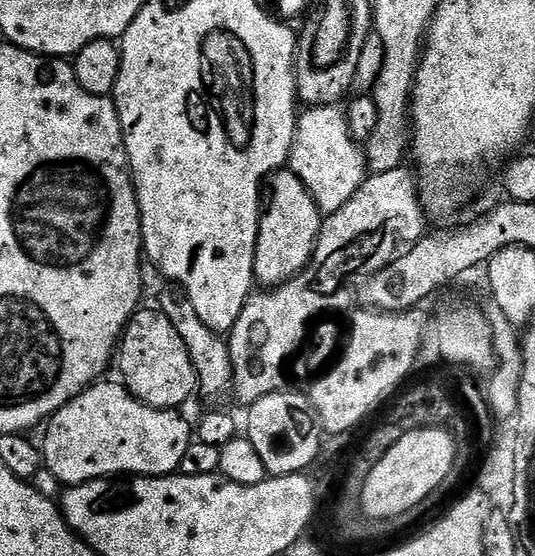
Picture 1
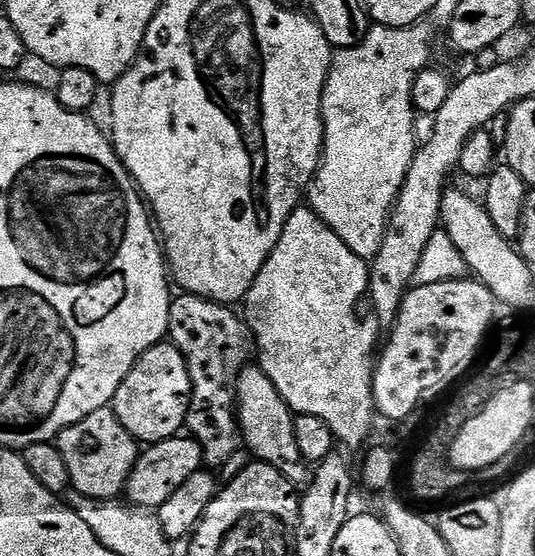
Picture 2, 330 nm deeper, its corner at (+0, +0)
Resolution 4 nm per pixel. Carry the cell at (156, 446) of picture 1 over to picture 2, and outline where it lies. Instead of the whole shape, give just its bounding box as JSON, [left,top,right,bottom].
[58,407,141,501]

